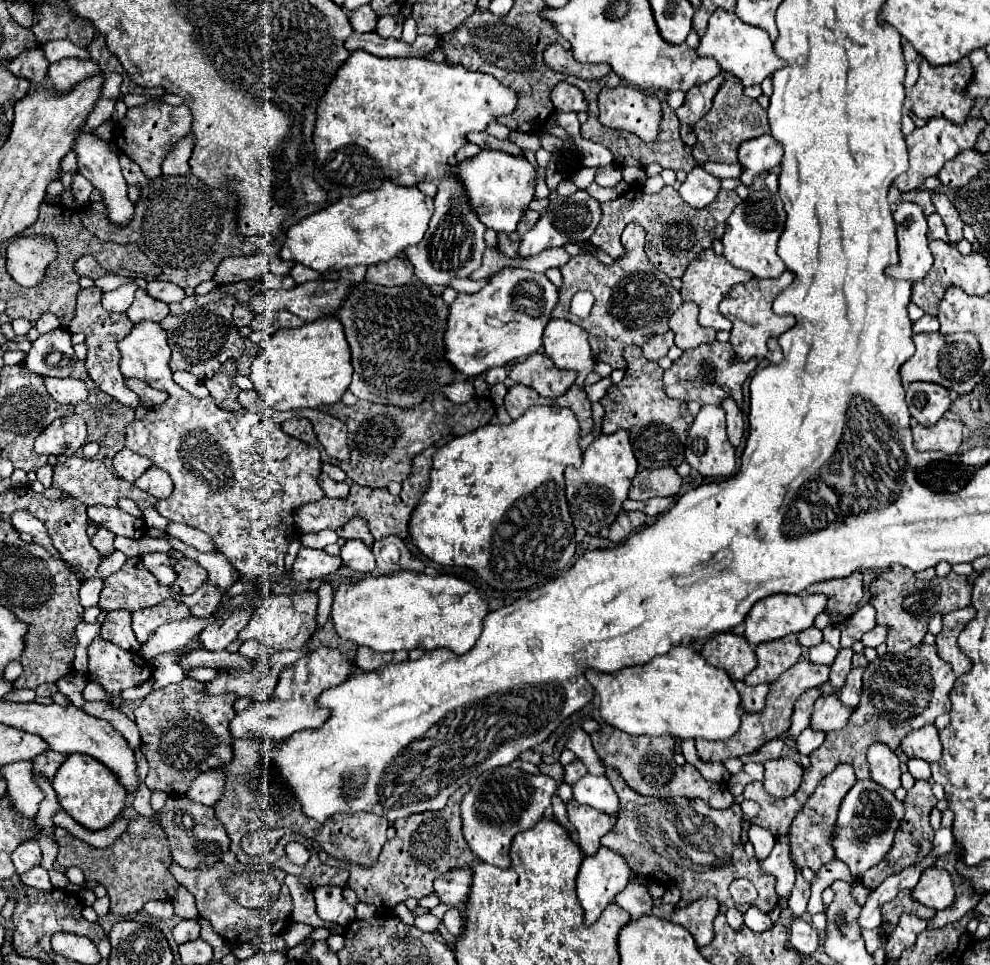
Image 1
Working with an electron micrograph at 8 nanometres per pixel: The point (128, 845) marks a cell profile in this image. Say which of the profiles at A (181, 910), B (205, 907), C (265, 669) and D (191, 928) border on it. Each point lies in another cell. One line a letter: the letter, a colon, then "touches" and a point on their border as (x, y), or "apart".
A: touches (176, 893)
B: touches (172, 874)
C: apart
D: apart

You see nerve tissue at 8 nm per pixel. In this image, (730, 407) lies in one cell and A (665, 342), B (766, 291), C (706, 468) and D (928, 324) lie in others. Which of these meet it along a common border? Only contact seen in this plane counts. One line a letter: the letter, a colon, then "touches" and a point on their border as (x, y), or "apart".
A: apart
B: apart
C: touches (725, 427)
D: apart

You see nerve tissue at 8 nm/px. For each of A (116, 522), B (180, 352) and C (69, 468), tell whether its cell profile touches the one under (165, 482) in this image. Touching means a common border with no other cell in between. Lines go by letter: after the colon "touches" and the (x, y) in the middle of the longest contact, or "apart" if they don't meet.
A: apart
B: apart
C: touches (146, 491)

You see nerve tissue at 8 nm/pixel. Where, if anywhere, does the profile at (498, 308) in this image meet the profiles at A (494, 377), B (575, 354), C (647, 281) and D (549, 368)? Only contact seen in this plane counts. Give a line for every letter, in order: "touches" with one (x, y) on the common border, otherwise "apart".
A: touches (495, 367)
B: touches (542, 333)
C: touches (556, 302)
D: touches (529, 355)

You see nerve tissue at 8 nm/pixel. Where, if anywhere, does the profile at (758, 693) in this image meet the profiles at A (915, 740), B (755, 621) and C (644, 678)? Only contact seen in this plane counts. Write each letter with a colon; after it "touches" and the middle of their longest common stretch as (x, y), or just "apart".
A: apart
B: apart
C: touches (738, 694)

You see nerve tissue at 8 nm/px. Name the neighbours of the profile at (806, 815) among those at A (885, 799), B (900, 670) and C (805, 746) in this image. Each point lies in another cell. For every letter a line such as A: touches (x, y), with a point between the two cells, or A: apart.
A: touches (836, 818)
B: touches (817, 785)
C: apart

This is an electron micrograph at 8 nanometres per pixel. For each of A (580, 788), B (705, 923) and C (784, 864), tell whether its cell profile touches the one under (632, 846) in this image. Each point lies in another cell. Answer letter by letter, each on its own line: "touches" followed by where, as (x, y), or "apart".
A: touches (615, 792)
B: touches (699, 899)
C: touches (774, 877)

